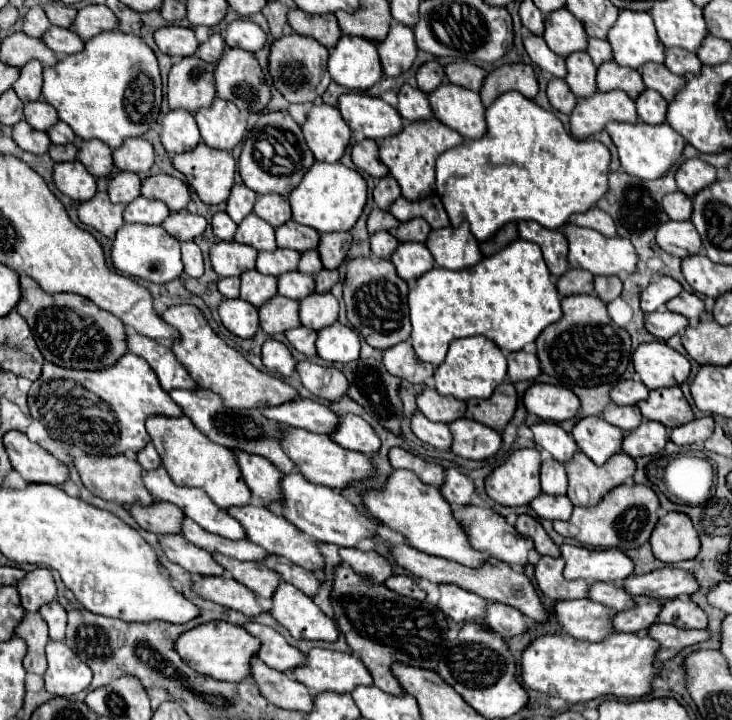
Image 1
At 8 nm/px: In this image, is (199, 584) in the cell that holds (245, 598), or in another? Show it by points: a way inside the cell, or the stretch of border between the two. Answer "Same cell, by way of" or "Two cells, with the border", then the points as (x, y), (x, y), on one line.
Same cell, by way of (220, 597)

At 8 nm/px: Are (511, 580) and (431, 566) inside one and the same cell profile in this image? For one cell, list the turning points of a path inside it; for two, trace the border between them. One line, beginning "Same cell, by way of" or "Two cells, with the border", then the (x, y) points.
Same cell, by way of (437, 575)

